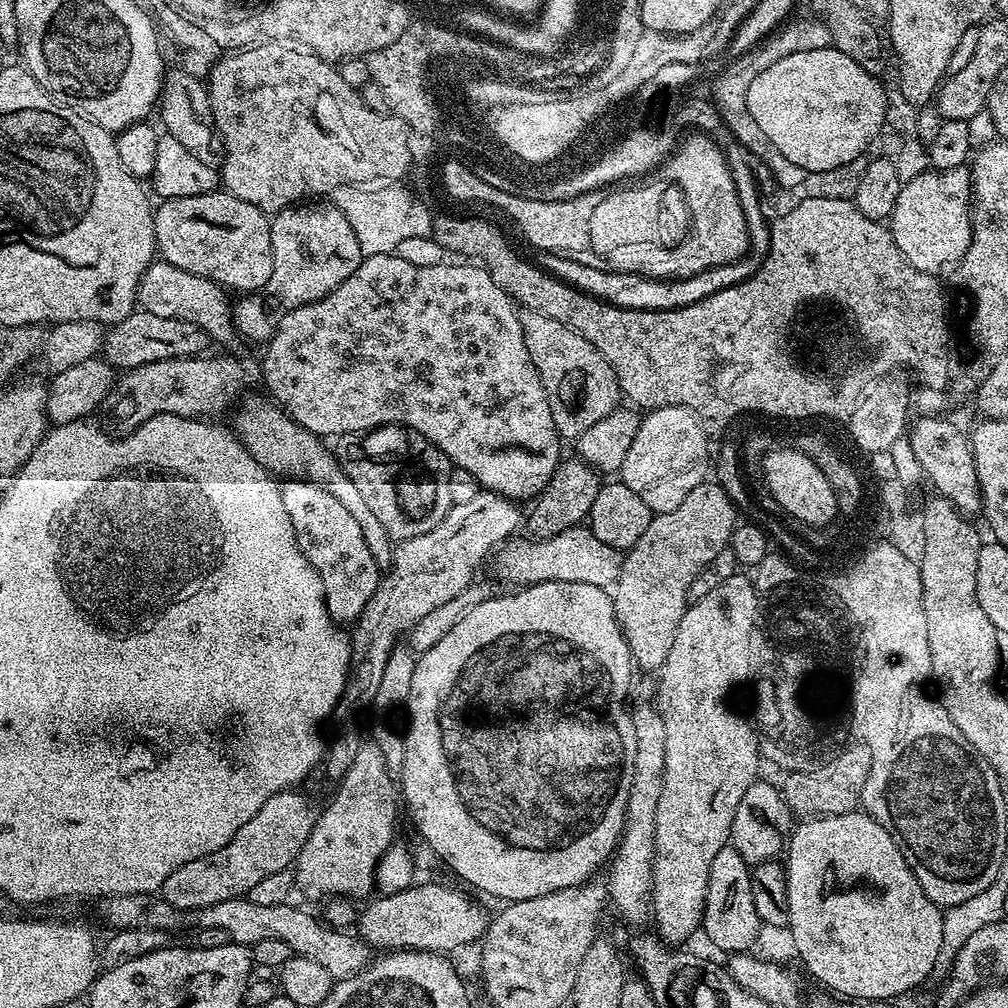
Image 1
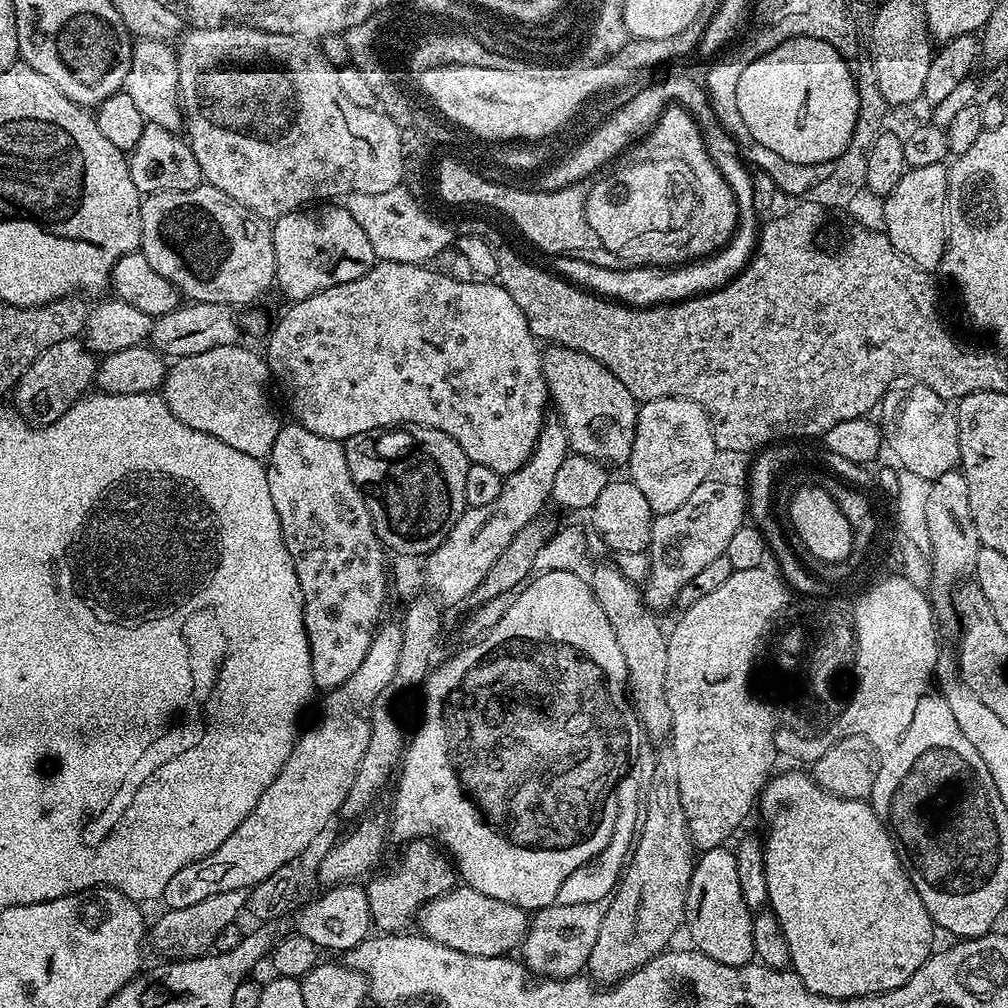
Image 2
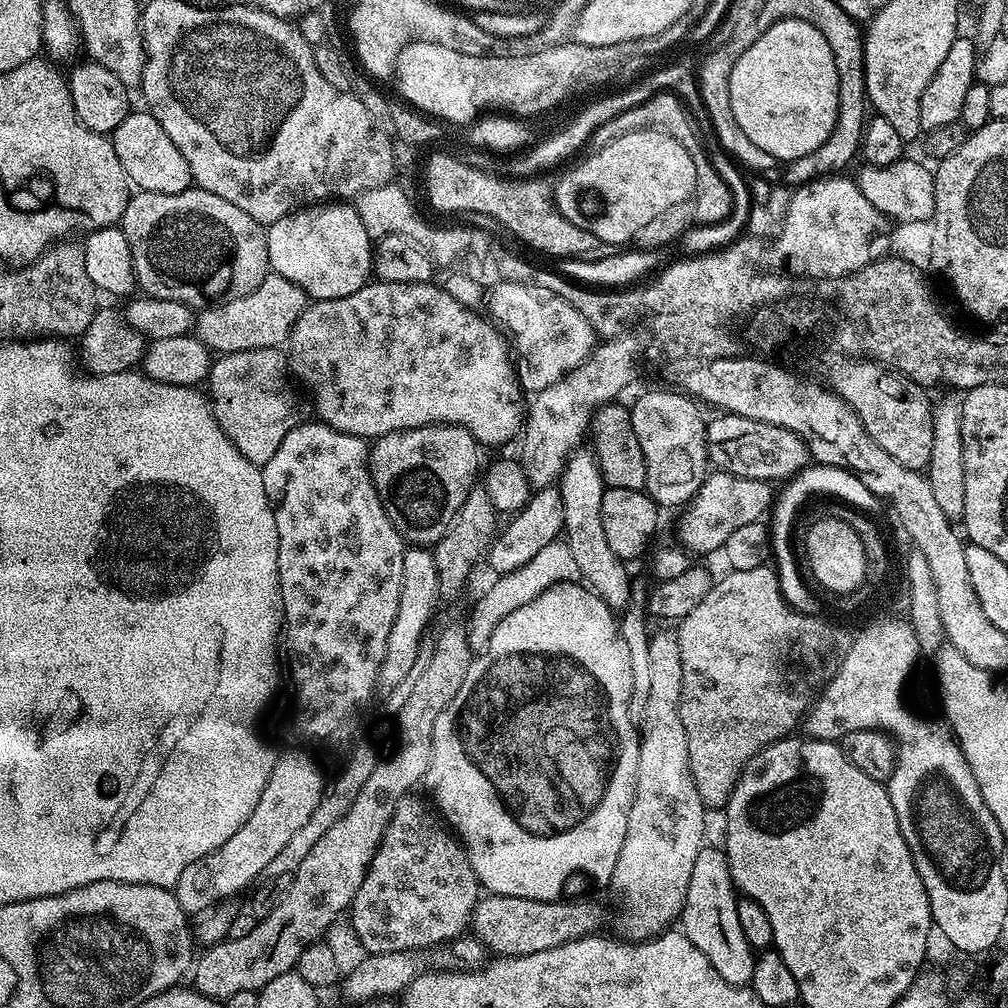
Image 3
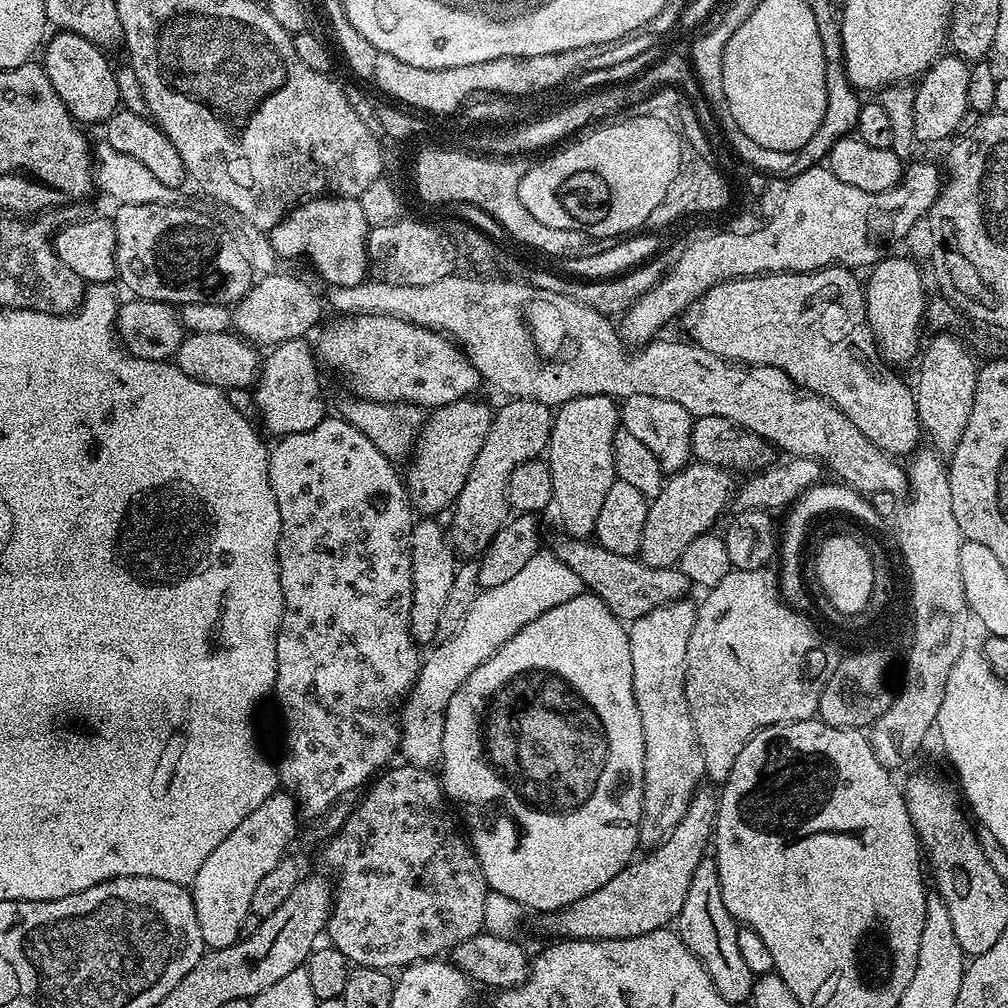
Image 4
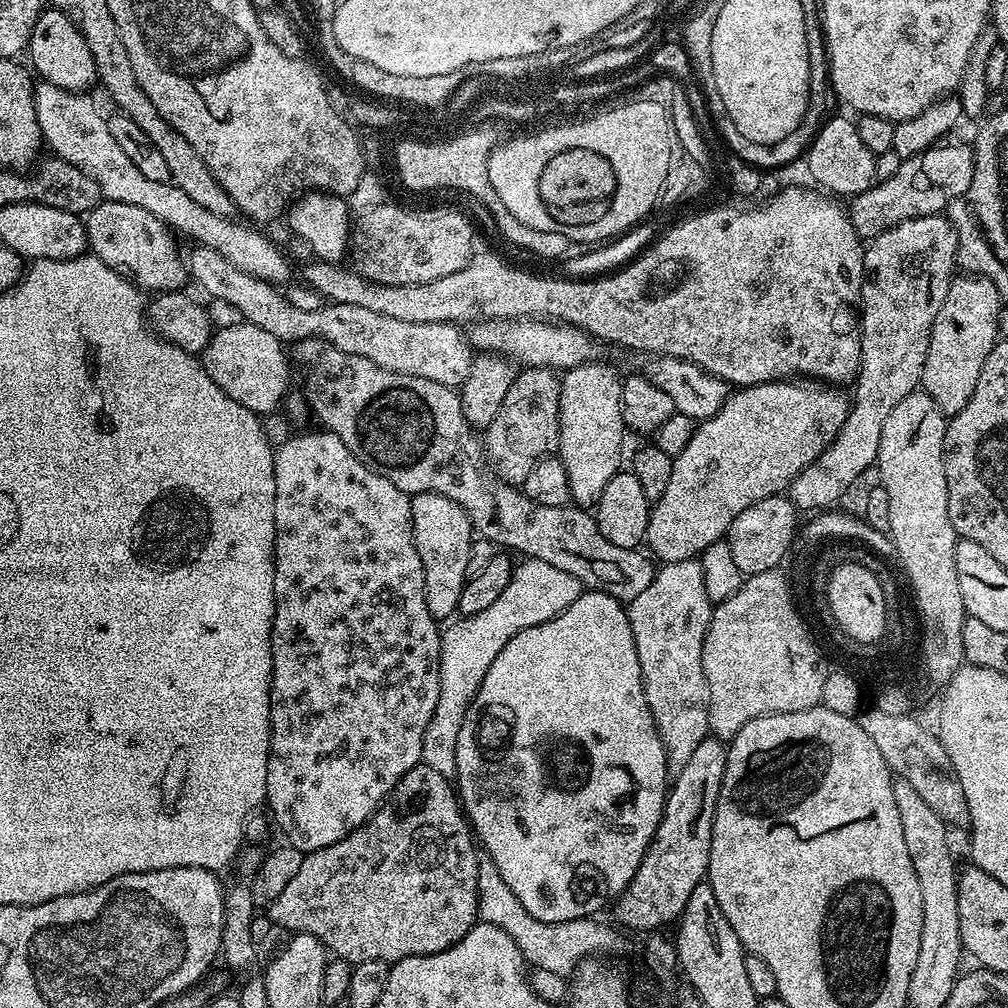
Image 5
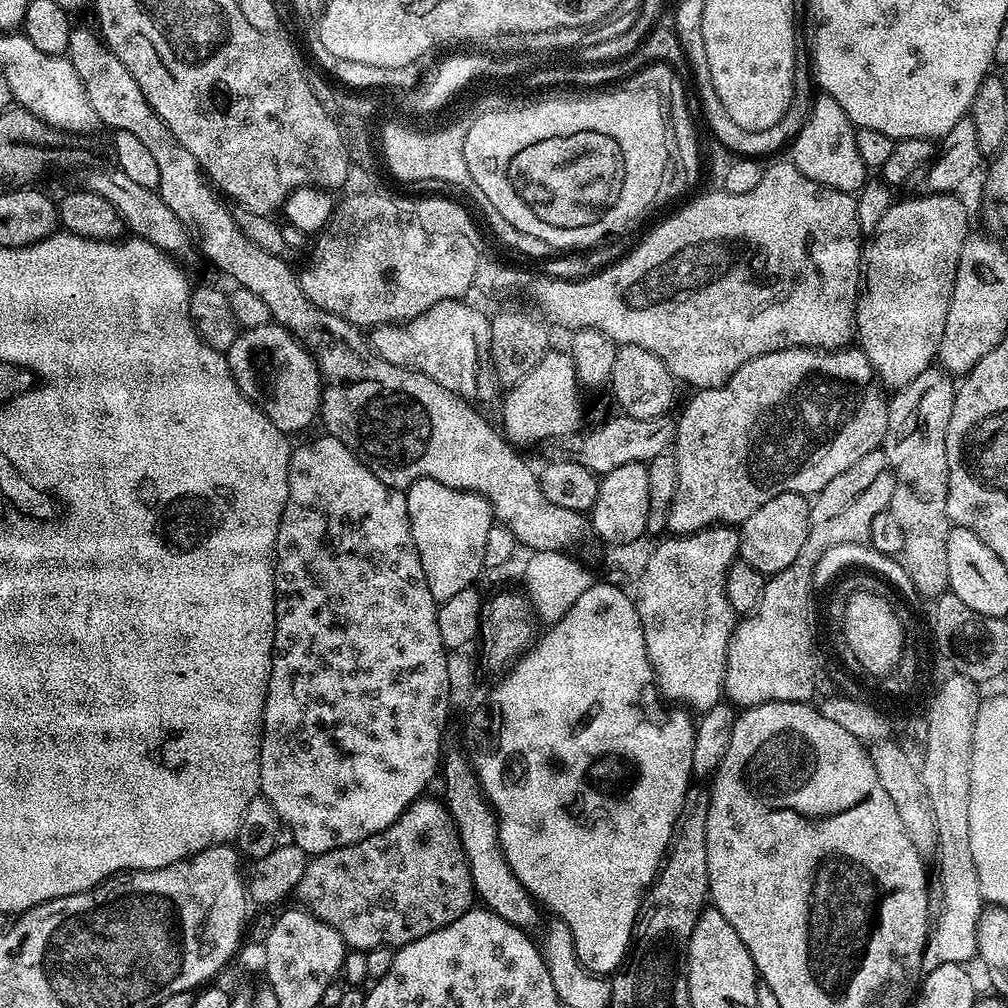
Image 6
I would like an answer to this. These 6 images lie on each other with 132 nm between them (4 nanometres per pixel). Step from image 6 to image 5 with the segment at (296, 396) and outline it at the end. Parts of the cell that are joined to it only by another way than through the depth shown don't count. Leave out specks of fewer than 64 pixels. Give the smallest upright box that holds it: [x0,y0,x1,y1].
[202,323,292,414]

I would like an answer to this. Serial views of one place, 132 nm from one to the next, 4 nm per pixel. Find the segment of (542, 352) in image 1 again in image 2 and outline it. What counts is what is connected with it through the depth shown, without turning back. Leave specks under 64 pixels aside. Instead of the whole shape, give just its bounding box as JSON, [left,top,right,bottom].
[543,346,638,466]

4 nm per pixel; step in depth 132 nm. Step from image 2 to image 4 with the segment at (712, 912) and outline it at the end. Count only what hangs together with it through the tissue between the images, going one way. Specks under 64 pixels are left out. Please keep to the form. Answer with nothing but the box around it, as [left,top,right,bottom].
[678,858,752,1005]

